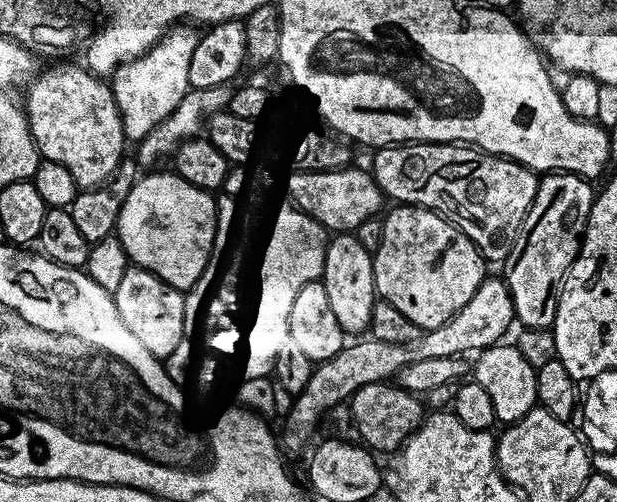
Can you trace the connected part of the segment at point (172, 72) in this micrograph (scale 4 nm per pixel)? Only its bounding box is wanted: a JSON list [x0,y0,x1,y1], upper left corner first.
[109,23,200,142]

